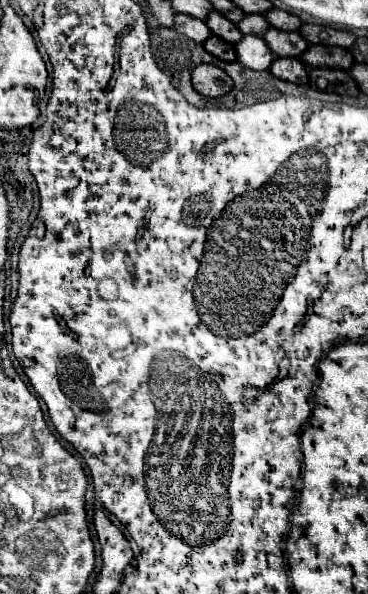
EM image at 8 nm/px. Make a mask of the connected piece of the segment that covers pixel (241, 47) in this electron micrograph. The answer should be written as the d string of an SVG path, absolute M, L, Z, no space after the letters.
M244 35L242 41L236 43L236 53L238 53L238 61L244 67L250 67L254 71L270 69L272 61L276 57L272 53L272 49L266 45L266 41L256 35Z

